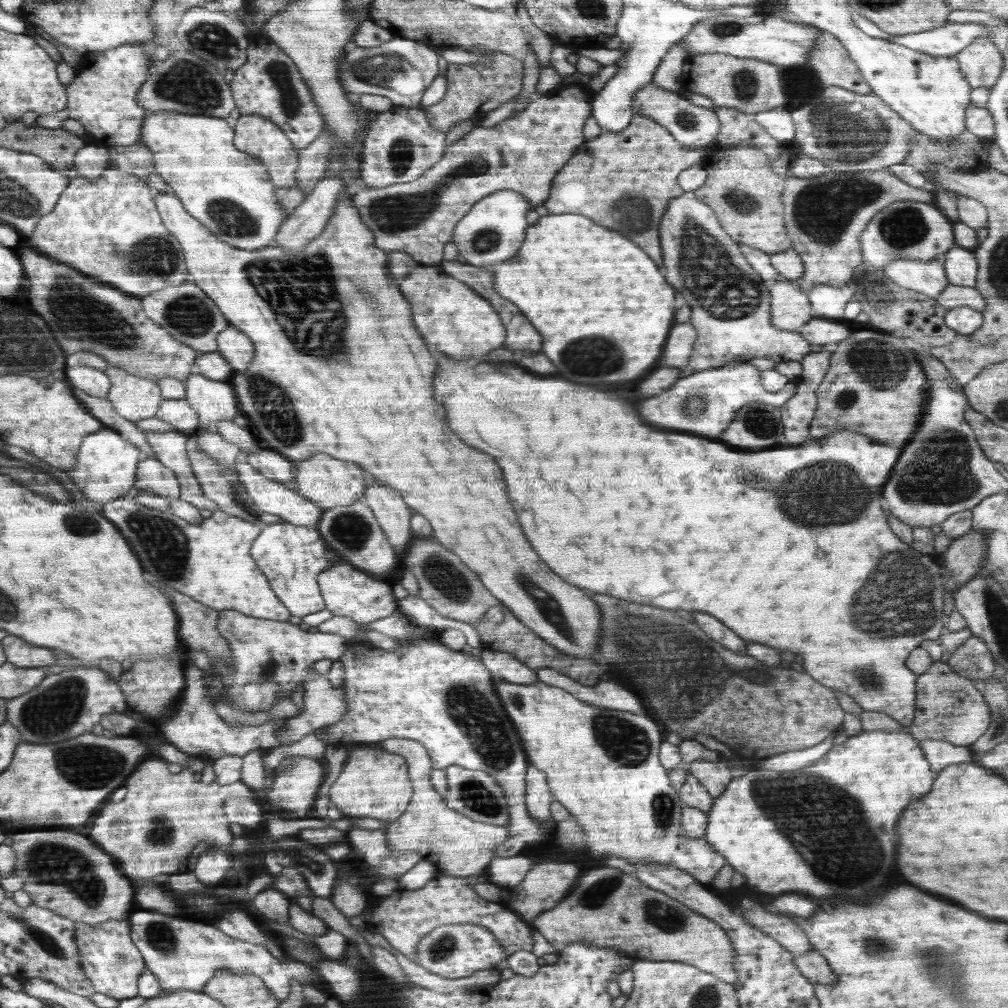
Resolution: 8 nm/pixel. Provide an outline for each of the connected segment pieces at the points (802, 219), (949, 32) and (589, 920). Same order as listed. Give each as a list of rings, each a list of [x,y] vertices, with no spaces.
[[[890,168],[878,172],[838,173],[827,171],[821,177],[785,179],[784,222],[786,234],[804,263],[803,275],[794,283],[808,292],[817,284],[846,289],[856,267],[863,260],[860,235],[866,225],[883,208],[900,200],[912,200],[936,204],[934,192],[916,188],[890,172]]]
[[[854,12],[855,25],[868,36],[895,42],[896,44],[925,52],[930,56],[954,56],[966,48],[972,41],[986,37],[991,28],[982,23],[952,24],[946,23],[940,28],[914,34],[893,35],[880,30],[872,20]]]
[[[600,866],[600,868],[582,870],[573,890],[556,906],[539,914],[531,923],[559,953],[574,943],[584,943],[595,947],[616,949],[627,954],[634,961],[652,958],[654,961],[691,963],[692,966],[708,971],[728,984],[738,980],[738,972],[733,963],[736,956],[735,948],[728,933],[721,926],[690,910],[685,904],[665,892],[646,886],[638,878],[618,868]]]

